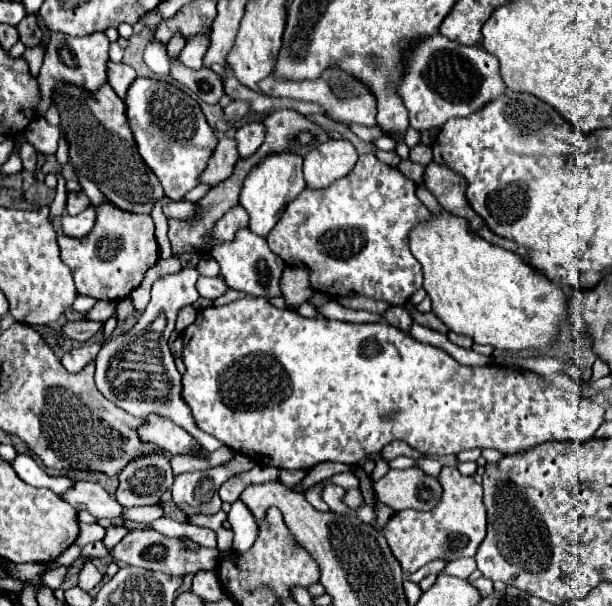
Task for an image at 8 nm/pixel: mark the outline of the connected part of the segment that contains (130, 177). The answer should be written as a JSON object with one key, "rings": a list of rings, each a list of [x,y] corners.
{"rings":[[[104,83],[96,93],[88,93],[76,85],[56,85],[52,89],[52,101],[60,111],[60,131],[70,145],[70,165],[74,171],[84,173],[100,191],[118,207],[130,213],[150,213],[154,203],[164,197],[164,191],[156,175],[146,167],[136,153],[136,143],[126,119],[126,105]]]}

